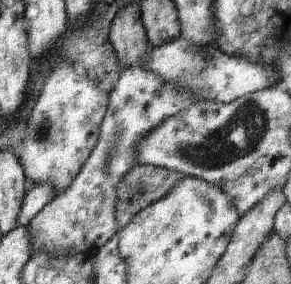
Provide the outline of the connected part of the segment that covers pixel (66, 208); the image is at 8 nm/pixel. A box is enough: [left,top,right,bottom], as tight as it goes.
[25,68,202,256]

